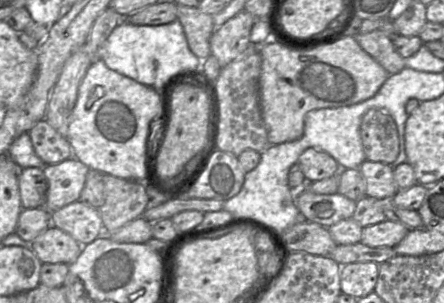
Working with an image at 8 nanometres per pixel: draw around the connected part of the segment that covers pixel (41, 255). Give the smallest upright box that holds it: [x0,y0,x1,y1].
[31,226,83,264]

